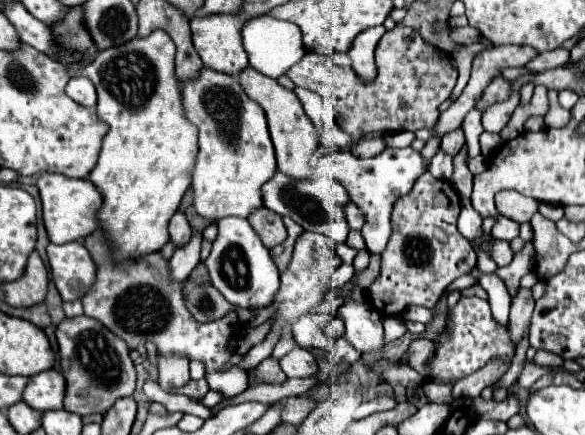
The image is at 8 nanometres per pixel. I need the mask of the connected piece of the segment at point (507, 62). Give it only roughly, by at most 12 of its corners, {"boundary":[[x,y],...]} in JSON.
{"boundary":[[528,45],[480,51],[462,95],[440,115],[434,129],[416,137],[442,139],[462,125],[492,79],[538,55]]}

